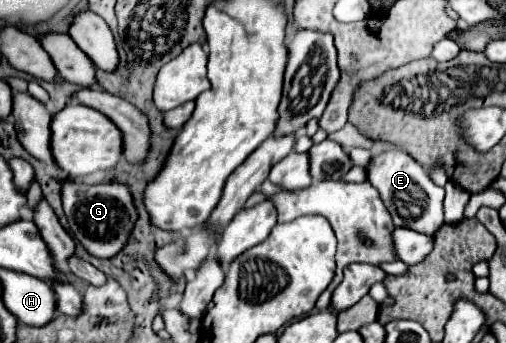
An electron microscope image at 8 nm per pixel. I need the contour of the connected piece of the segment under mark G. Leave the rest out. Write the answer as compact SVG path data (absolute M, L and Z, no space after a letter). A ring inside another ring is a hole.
M63 181L63 209L69 221L69 231L91 255L101 259L109 259L125 247L131 227L137 219L129 189L119 183L85 185L77 181Z

